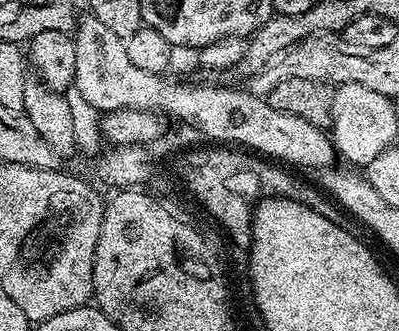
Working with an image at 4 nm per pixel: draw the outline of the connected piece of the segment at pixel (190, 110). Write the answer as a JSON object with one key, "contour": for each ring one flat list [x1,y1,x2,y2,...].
{"contour":[[94,21,90,26,78,25,75,30,75,80,73,86,81,93,81,98,89,106,100,112,110,110,152,110,162,116,170,114,173,118,182,118,189,126,194,126,213,144,232,144,261,156,293,166,321,166,329,168,334,165,335,149,332,137,326,131,315,128,315,124,307,124,307,120,299,120,299,116,291,116,287,112,279,112,279,108,271,108,271,104,261,96,246,89,228,90,225,86,187,86,183,82,172,82,169,76,152,74,137,67,127,56,126,39,115,36,111,28]]}

